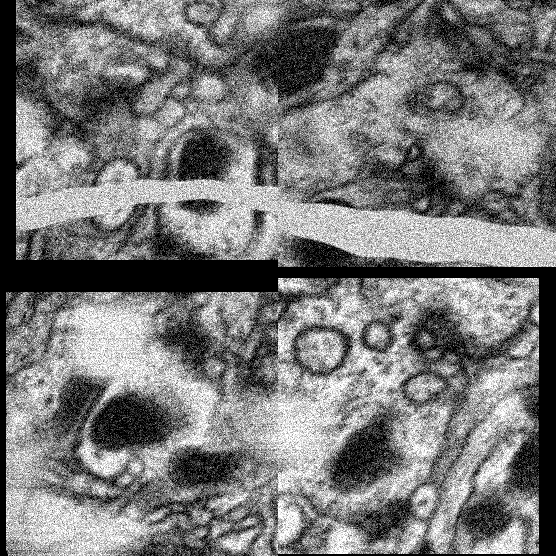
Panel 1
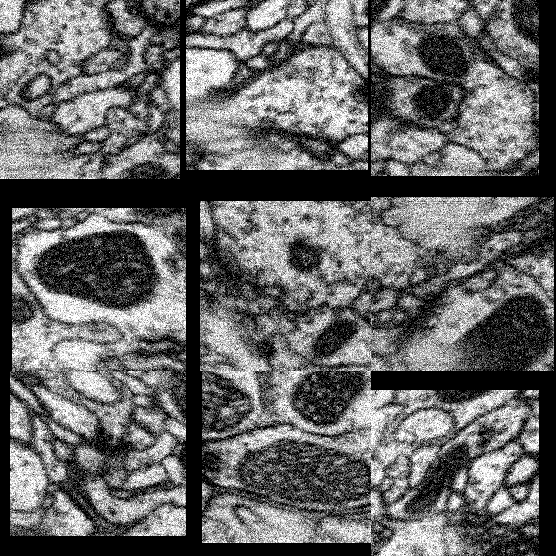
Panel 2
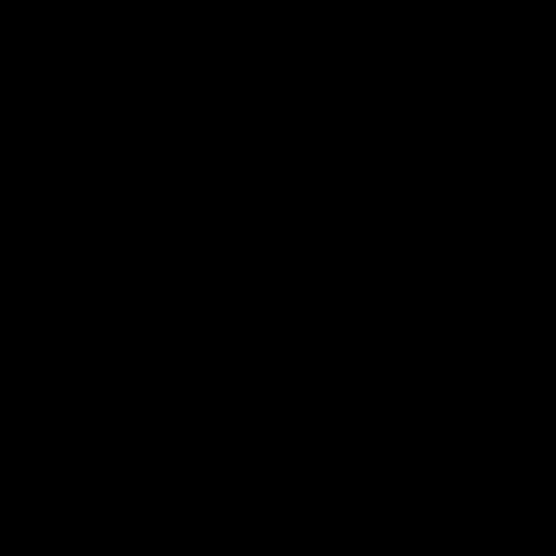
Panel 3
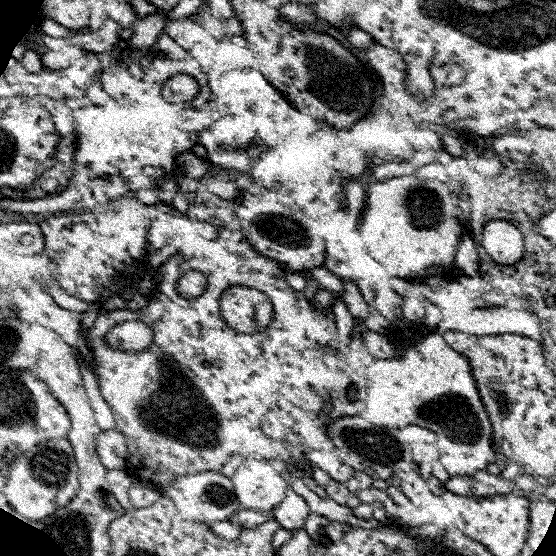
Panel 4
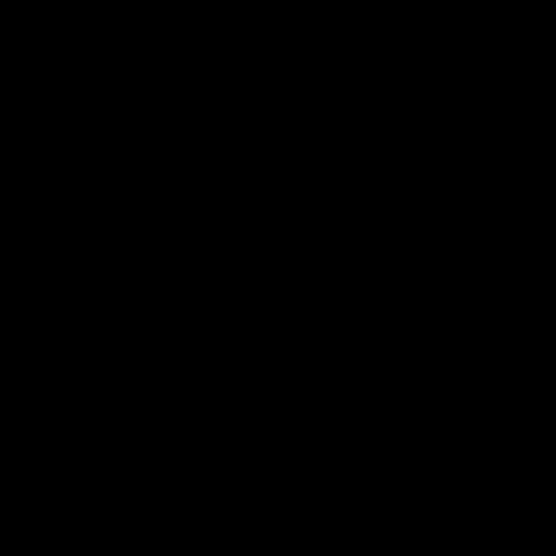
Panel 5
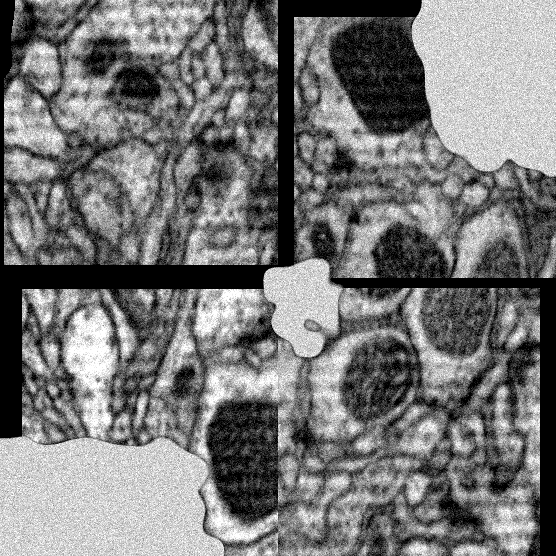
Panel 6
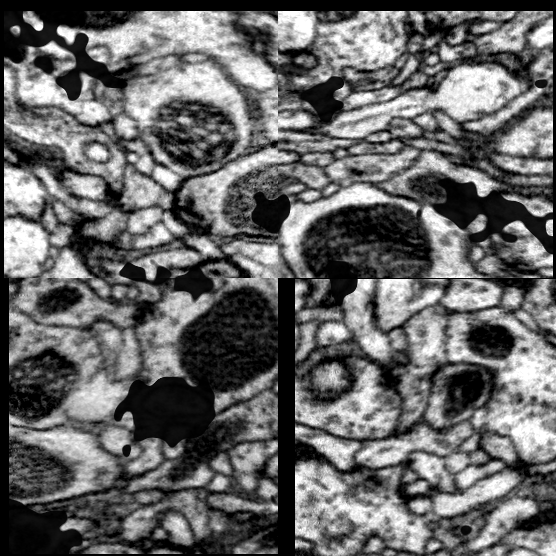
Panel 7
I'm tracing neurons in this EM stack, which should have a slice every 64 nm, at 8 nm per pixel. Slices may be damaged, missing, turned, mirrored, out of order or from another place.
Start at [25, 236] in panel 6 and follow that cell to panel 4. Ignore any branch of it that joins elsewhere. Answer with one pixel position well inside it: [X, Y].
[207, 497]

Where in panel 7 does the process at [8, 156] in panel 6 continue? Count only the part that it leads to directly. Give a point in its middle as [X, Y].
[359, 304]

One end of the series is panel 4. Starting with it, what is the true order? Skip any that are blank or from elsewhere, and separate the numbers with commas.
4, 1, 2, 7, 6

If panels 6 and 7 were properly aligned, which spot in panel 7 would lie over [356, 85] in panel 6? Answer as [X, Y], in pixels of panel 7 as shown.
[220, 317]

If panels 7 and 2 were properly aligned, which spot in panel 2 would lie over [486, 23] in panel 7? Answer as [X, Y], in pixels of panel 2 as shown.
[218, 3]

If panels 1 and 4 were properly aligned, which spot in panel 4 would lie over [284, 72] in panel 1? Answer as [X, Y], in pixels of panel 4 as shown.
[343, 95]

